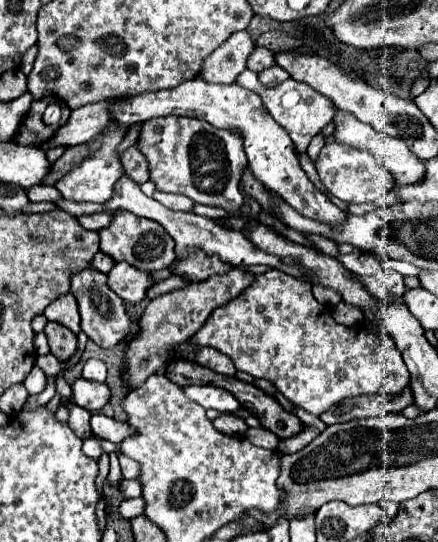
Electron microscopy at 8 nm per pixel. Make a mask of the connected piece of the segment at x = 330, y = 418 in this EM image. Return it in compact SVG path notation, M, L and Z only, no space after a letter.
M407 385L403 389L403 393L397 393L391 397L361 395L361 397L353 397L349 401L341 401L341 405L333 405L333 409L329 409L329 413L321 415L319 419L325 425L347 423L347 421L361 419L361 417L379 417L385 413L401 413L411 403L413 403L413 391L411 391L411 385Z

